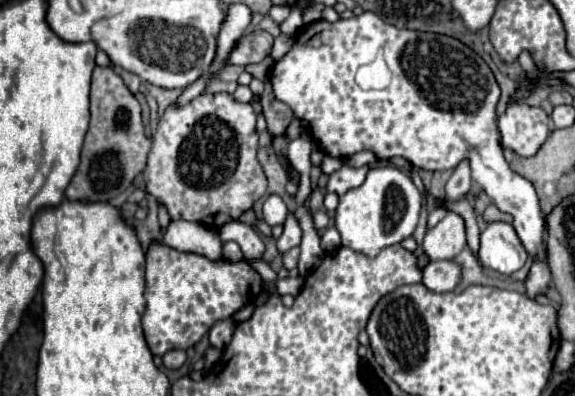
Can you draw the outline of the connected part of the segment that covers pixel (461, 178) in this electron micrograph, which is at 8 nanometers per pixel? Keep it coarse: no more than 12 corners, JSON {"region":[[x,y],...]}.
{"region":[[465,158],[453,170],[445,200],[463,200],[469,194],[471,168]]}

